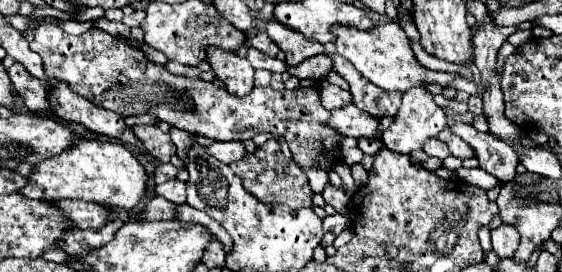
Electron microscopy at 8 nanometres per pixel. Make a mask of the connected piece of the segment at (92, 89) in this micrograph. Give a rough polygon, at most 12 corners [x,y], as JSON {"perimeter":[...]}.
{"perimeter":[[39,24],[45,76],[123,118],[219,142],[269,132],[329,172],[317,88],[239,98],[91,28]]}

